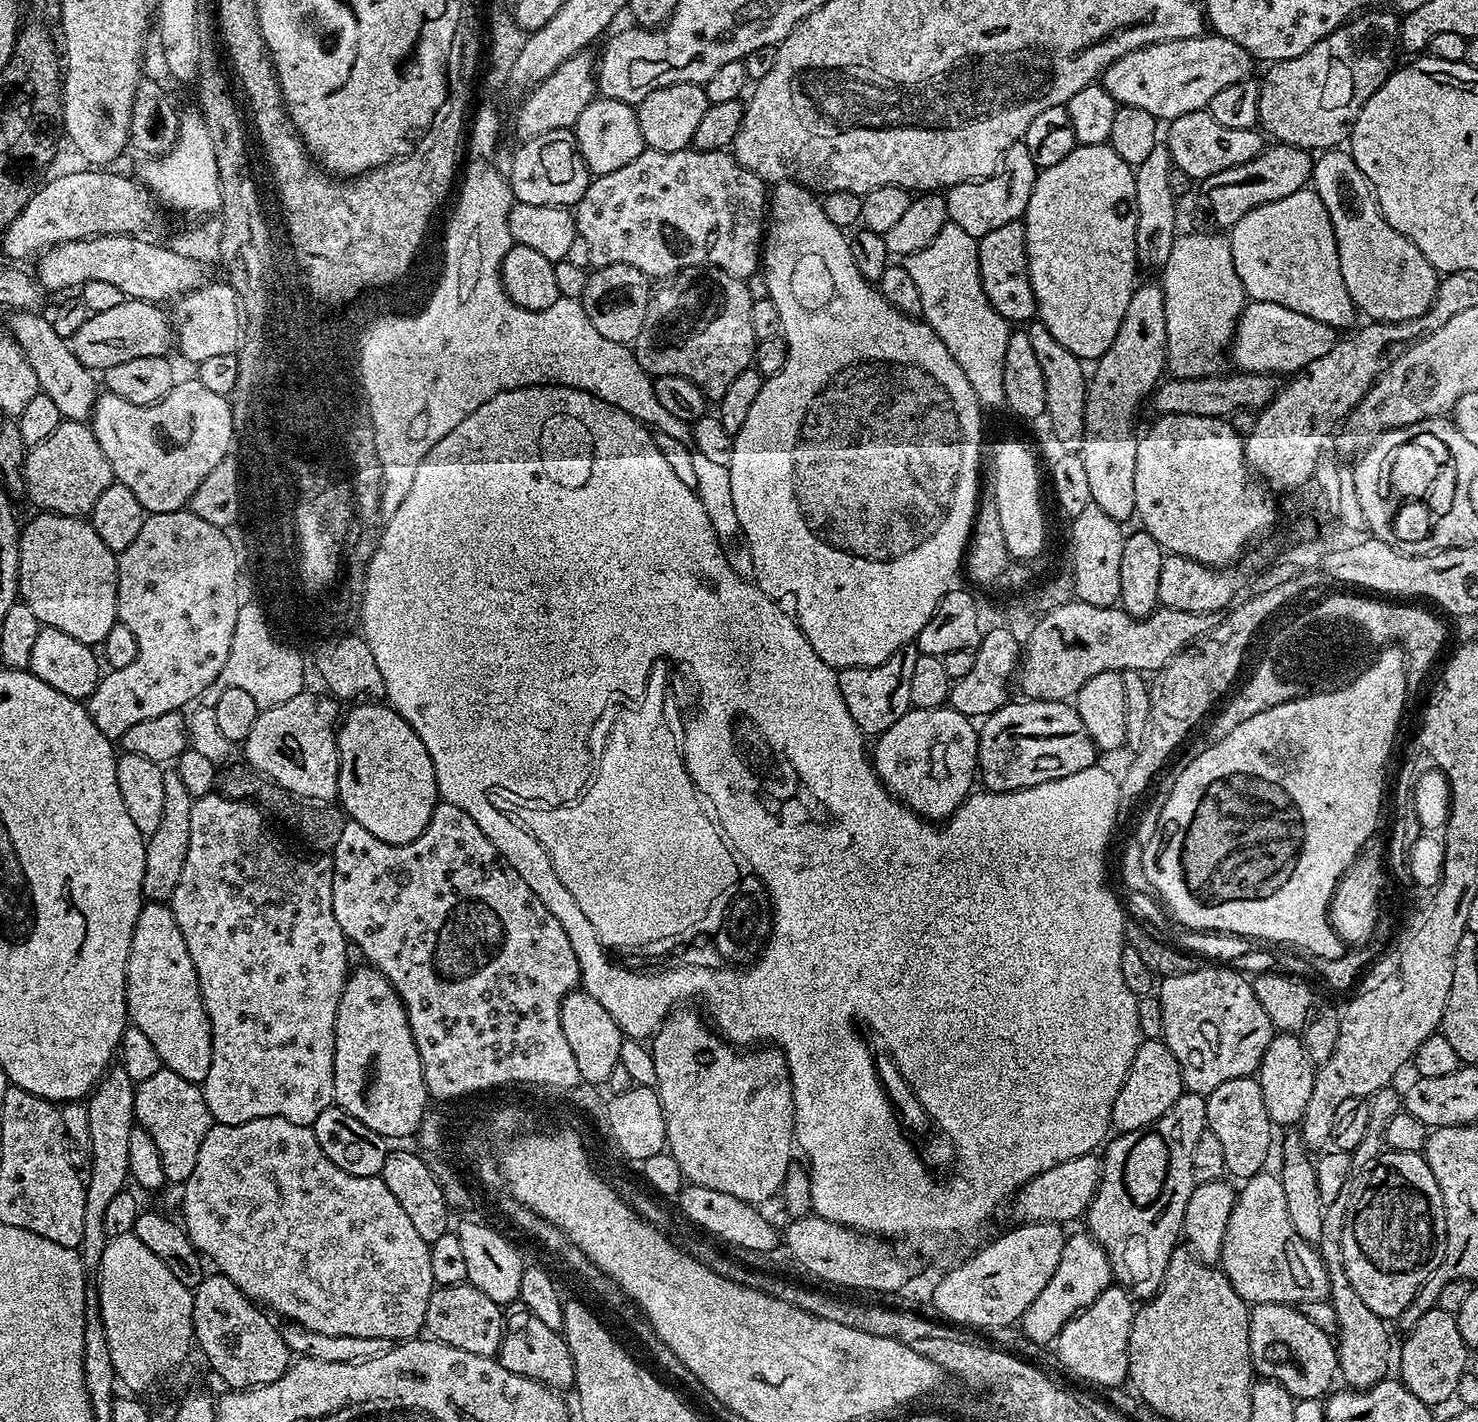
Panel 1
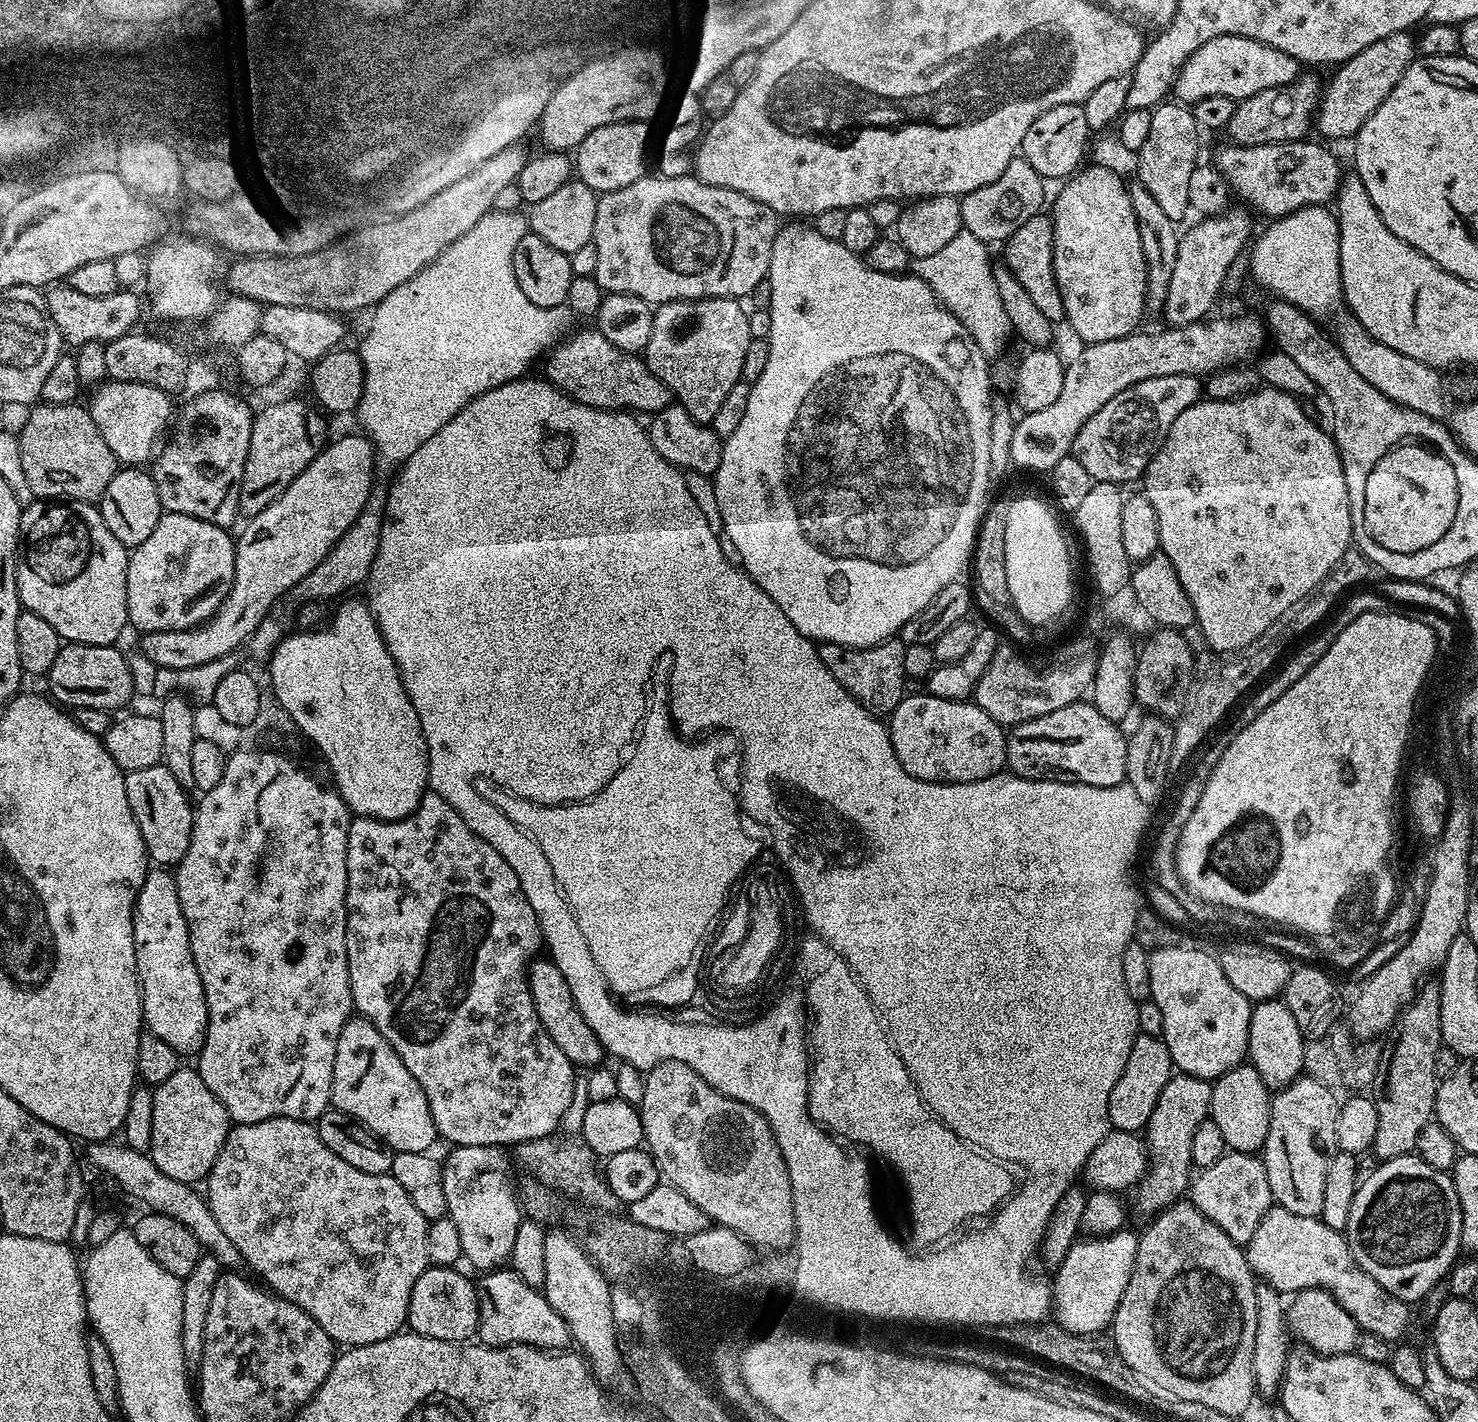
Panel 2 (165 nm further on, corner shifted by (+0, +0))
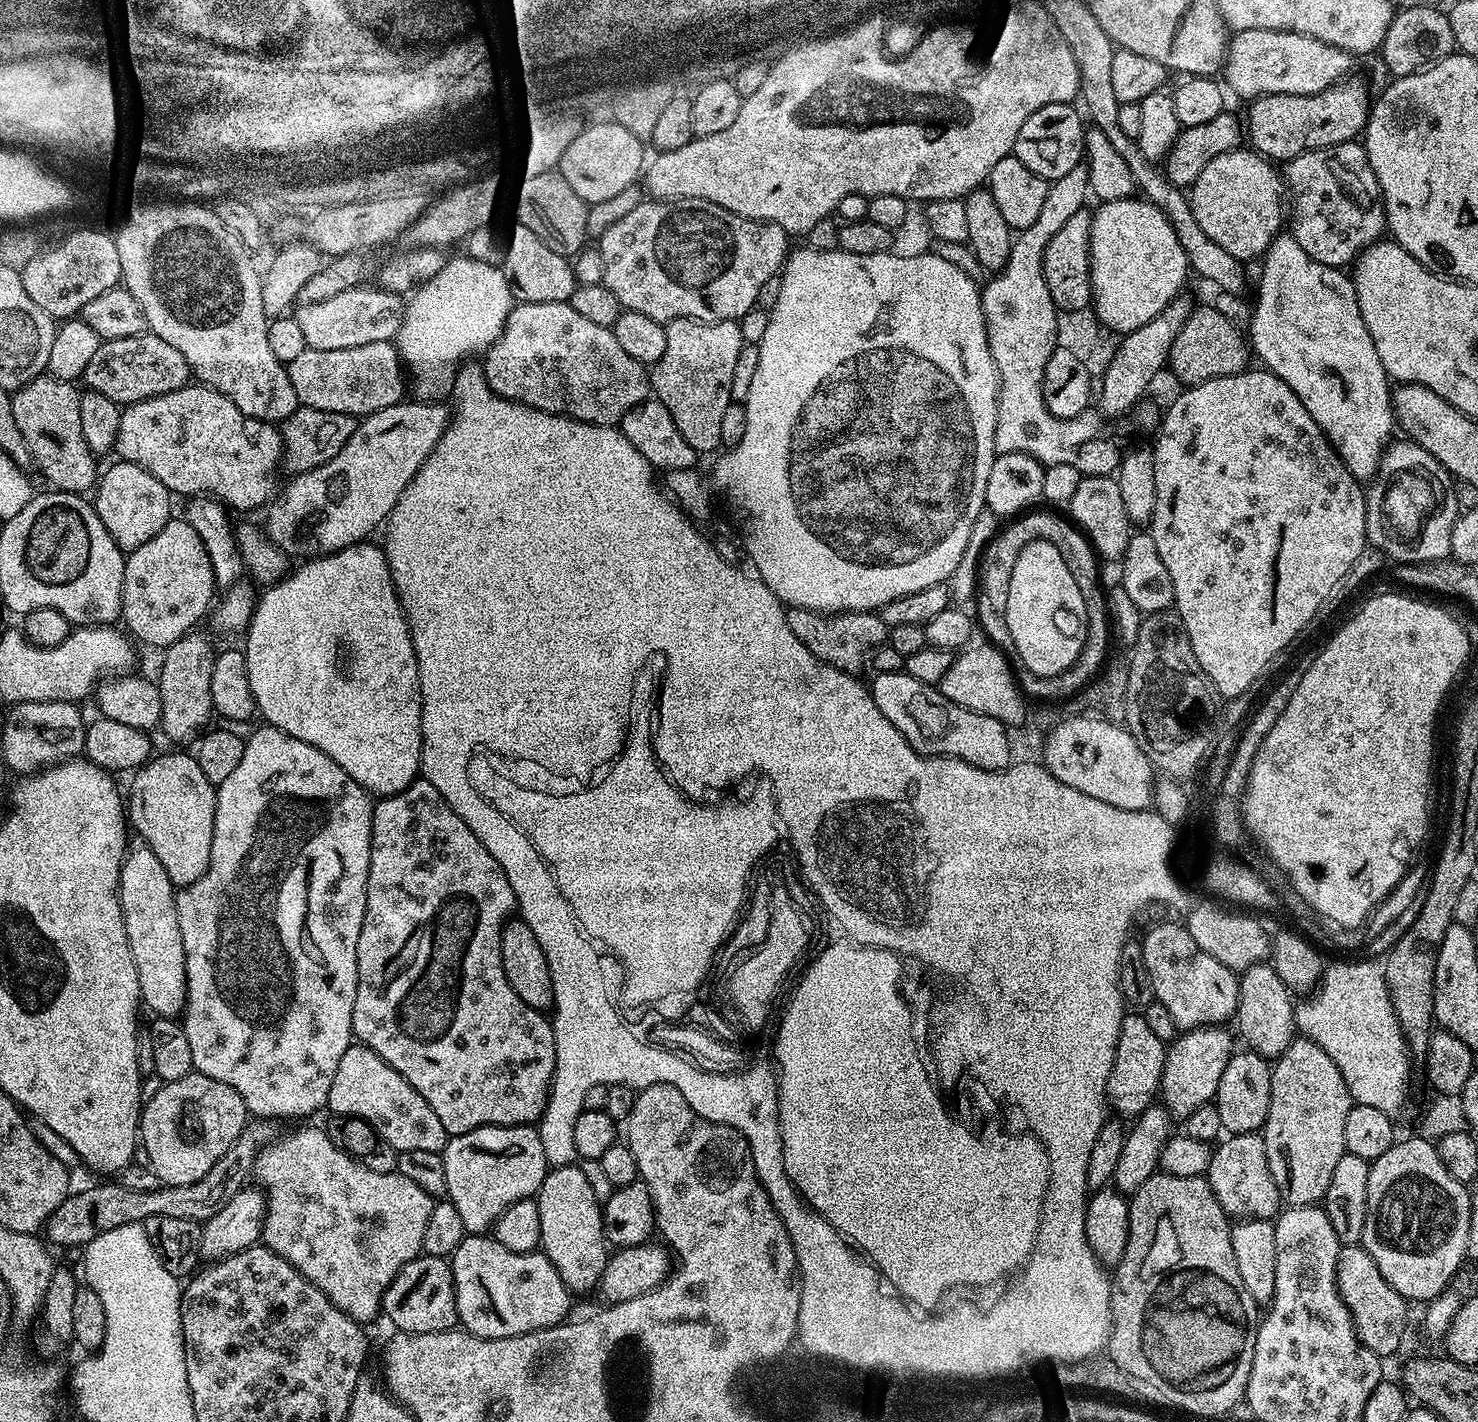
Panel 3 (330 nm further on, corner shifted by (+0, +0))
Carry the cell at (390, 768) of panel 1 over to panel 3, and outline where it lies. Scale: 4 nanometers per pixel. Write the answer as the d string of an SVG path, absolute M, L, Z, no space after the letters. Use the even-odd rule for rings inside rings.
M361 542L350 544L337 552L329 552L305 559L295 565L284 579L276 584L267 585L259 593L256 609L243 637L242 651L246 658L246 674L250 678L250 690L254 694L256 712L264 715L265 725L282 730L302 742L314 745L322 754L326 754L354 782L358 782L373 797L393 796L406 786L410 786L420 776L420 747L422 746L422 694L418 678L418 658L414 654L412 632L408 629L408 619L404 617L404 608L396 593L396 587L390 574L388 560L384 557L383 547L379 543Z

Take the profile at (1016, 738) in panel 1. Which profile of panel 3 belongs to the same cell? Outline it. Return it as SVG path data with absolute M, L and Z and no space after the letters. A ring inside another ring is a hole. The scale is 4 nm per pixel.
M1072 714L1053 732L1047 733L1044 742L1043 765L1058 782L1110 802L1122 810L1143 812L1153 807L1154 765L1138 746L1131 731L1095 714Z

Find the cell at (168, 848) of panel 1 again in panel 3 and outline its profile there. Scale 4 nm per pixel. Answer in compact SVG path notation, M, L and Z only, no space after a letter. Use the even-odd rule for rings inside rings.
M193 630L191 632L187 632L185 636L182 638L178 638L178 642L174 642L173 644L167 645L163 649L164 652L164 661L160 664L160 680L158 679L158 687L160 690L160 697L162 698L162 714L160 715L160 723L158 725L159 731L164 731L166 735L169 736L170 739L173 740L173 745L176 746L184 746L187 740L195 741L197 737L201 735L209 727L208 719L213 719L214 713L212 710L212 699L210 698L210 678L214 674L214 662L216 661L216 657L214 655L214 647L212 648L212 644L207 640L206 637L200 633L200 630Z

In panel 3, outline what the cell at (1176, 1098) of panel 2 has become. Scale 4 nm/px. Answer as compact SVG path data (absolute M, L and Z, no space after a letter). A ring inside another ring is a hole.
M1224 1026L1190 1028L1181 1031L1167 1045L1158 1096L1167 1108L1168 1115L1177 1121L1187 1120L1190 1114L1194 1114L1194 1110L1198 1110L1198 1106L1206 1106L1215 1101L1218 1082L1234 1051L1232 1036L1226 1029Z

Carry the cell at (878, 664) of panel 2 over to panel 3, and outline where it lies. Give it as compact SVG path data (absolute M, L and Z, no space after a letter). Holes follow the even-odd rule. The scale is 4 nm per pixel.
M788 608L787 619L790 629L794 630L798 642L802 642L802 646L806 646L806 650L810 650L810 654L817 656L822 662L826 662L830 666L834 666L843 672L851 672L860 674L864 668L864 659L875 650L879 644L883 645L888 639L890 629L886 626L886 622L882 622L879 611L874 612L815 612L814 610L806 610L805 608Z

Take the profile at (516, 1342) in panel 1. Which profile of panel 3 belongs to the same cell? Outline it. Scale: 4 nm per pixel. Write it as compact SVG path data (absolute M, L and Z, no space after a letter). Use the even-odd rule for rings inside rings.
M468 1234L450 1257L454 1294L456 1295L456 1319L463 1331L478 1338L510 1338L543 1328L553 1328L555 1324L565 1323L569 1319L568 1311L572 1308L573 1293L562 1282L554 1262L546 1258L543 1251L515 1252L506 1250L488 1234Z

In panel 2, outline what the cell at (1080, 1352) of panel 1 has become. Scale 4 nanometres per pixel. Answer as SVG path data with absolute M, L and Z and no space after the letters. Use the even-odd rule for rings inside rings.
M1128 1231L1077 1239L1070 1246L1064 1261L1055 1269L1056 1277L1050 1280L1054 1320L1065 1331L1095 1337L1111 1325L1118 1302L1122 1302L1122 1294L1130 1282L1134 1258L1138 1254L1137 1233Z

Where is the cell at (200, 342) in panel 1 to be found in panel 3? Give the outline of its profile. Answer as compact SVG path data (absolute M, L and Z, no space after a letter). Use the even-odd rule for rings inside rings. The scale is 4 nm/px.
M357 286L326 298L326 302L300 304L294 315L302 326L302 338L314 350L350 350L350 346L366 346L370 342L392 340L404 321L405 301L401 293L379 286Z

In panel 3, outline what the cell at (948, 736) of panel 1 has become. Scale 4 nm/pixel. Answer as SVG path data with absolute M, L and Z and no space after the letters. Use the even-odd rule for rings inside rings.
M897 670L878 673L870 680L870 691L874 706L894 722L902 738L906 738L912 749L924 757L953 756L991 772L1001 772L1013 763L1006 725L974 710L966 710L958 706L958 702L950 702L950 698L941 694L939 687L918 682L918 678L910 678L907 672Z

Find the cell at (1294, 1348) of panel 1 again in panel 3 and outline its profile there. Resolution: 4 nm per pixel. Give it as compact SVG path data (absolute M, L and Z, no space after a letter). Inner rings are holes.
M1363 1243L1345 1244L1338 1254L1336 1263L1336 1289L1340 1291L1342 1302L1350 1310L1356 1336L1375 1356L1387 1358L1400 1348L1404 1331L1408 1328L1409 1301L1404 1299L1374 1266L1374 1258L1364 1249Z

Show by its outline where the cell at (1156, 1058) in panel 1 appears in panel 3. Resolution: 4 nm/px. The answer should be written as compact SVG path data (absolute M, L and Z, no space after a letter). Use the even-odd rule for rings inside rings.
M1143 1014L1125 1015L1118 1034L1114 1066L1106 1082L1108 1106L1117 1117L1135 1118L1152 1107L1160 1090L1165 1051L1166 1045L1152 1033Z

